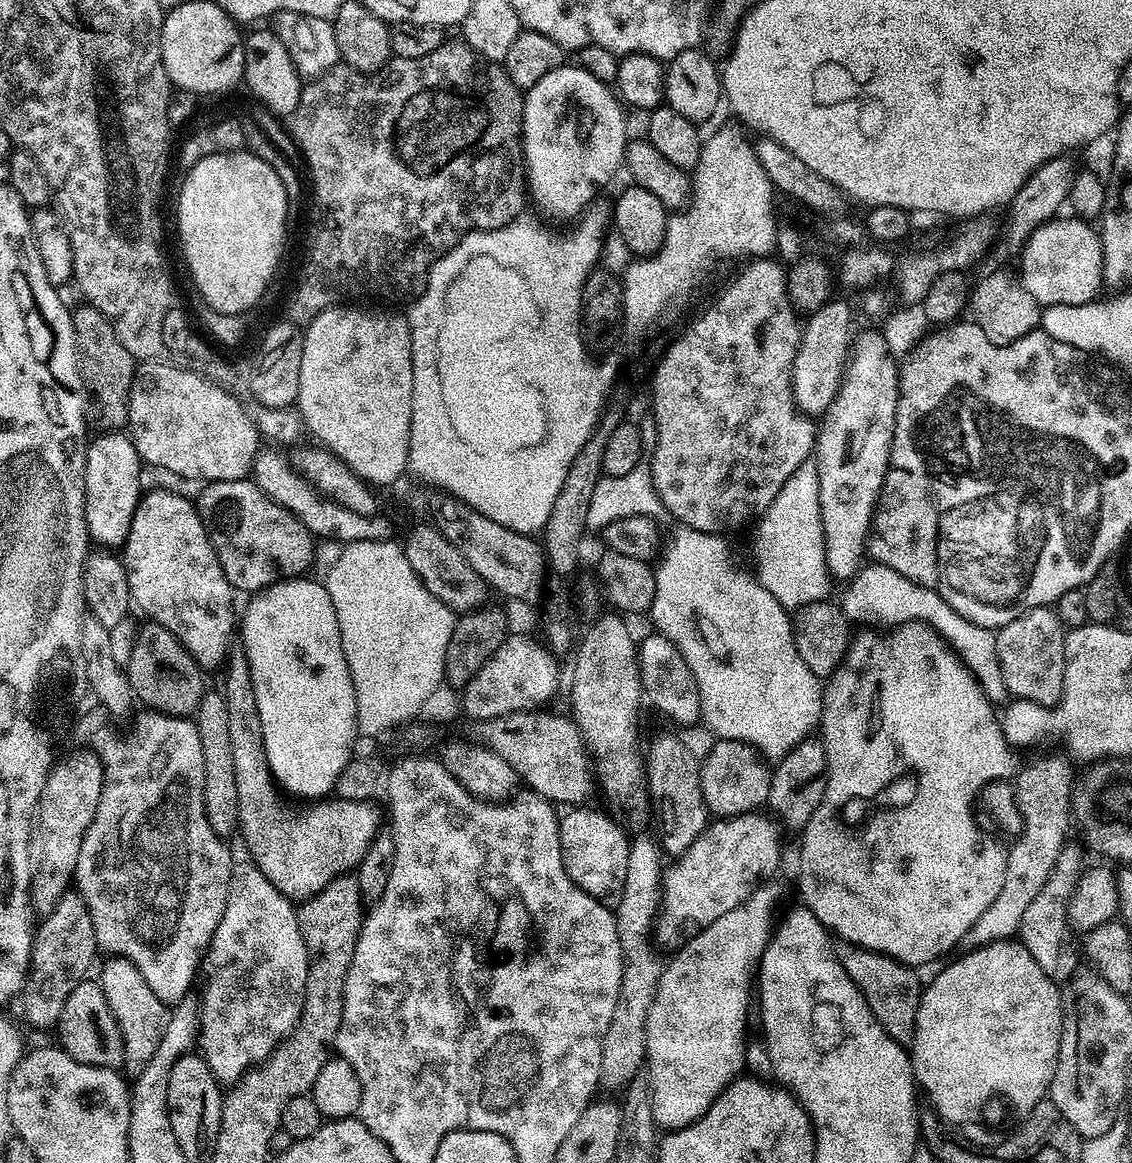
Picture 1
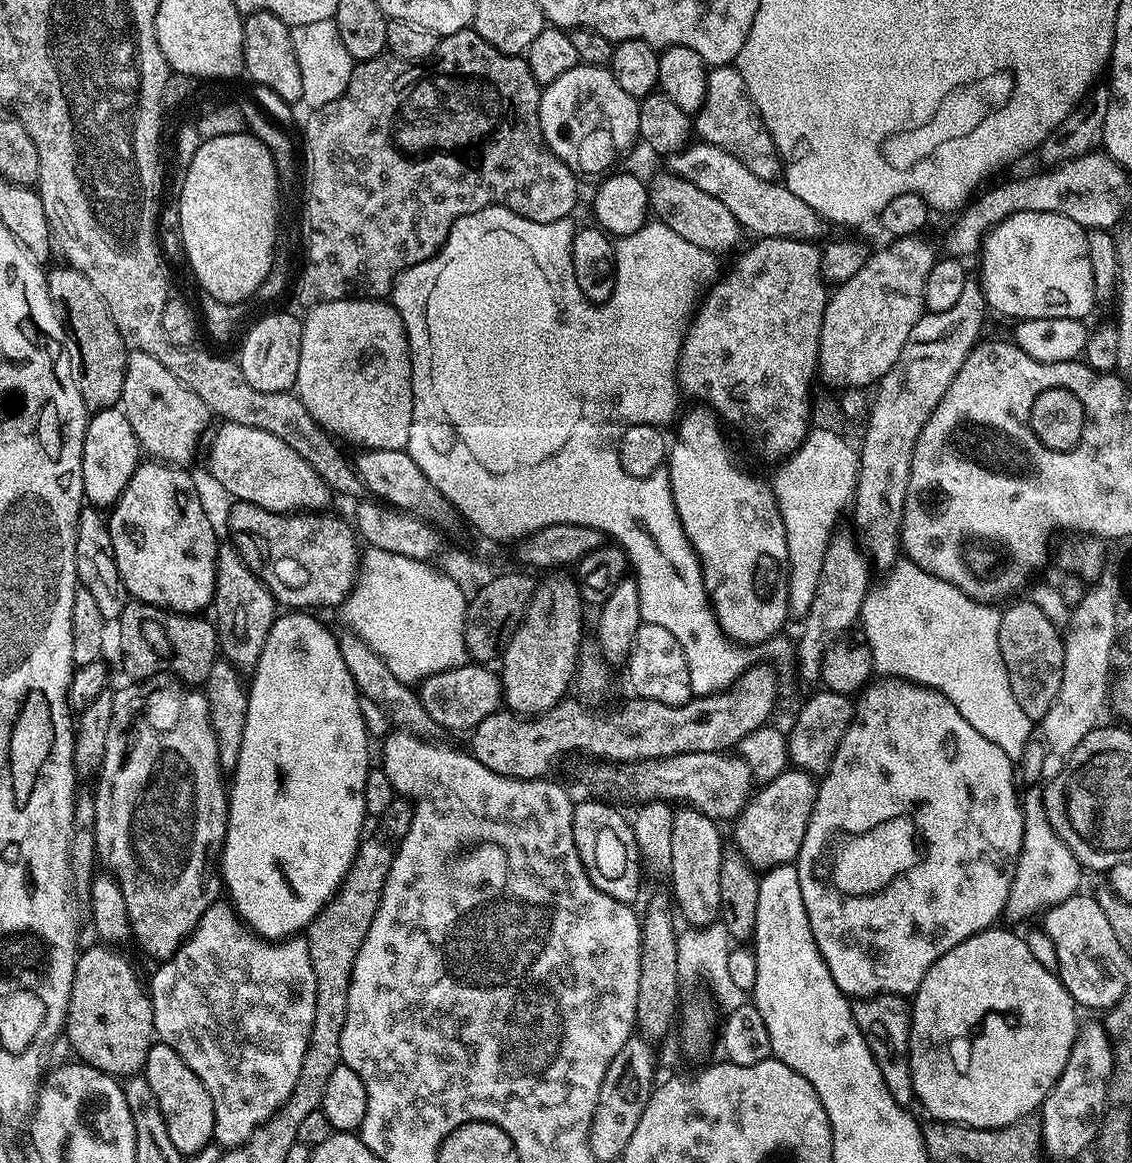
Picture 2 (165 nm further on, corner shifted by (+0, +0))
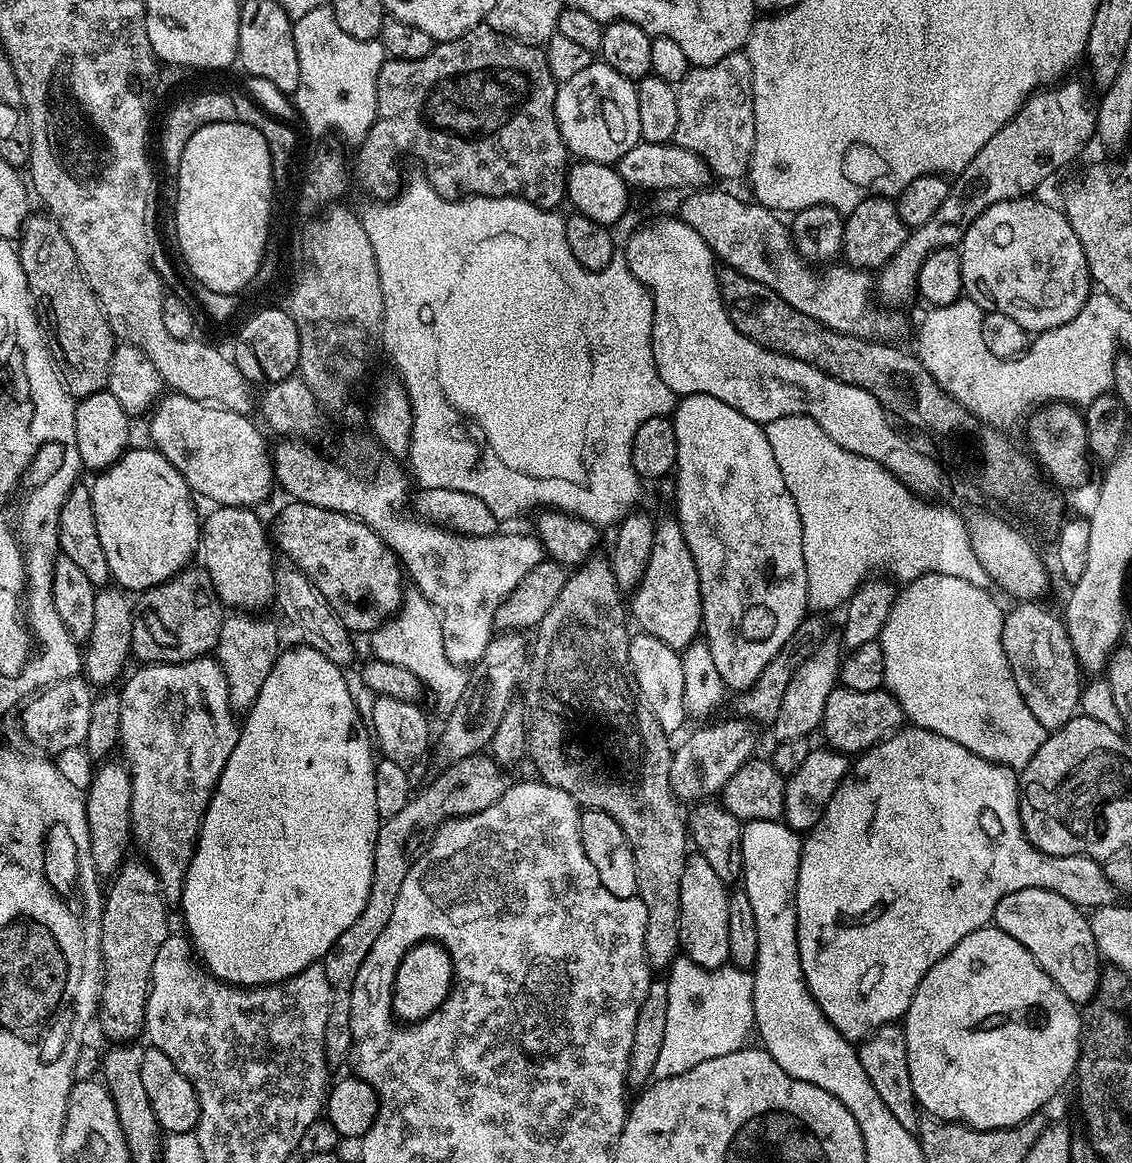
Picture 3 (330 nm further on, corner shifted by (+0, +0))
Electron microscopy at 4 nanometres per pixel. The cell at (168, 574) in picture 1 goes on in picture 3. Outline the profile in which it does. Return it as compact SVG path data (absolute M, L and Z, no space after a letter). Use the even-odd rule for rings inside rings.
M133 447L125 452L118 462L103 469L97 475L100 477L90 484L94 522L98 522L98 539L102 542L102 550L106 550L112 580L132 594L147 592L149 588L165 584L170 577L189 567L197 555L202 535L202 520L199 515L196 517L197 501L192 489L161 452L156 451L155 447L147 447Z

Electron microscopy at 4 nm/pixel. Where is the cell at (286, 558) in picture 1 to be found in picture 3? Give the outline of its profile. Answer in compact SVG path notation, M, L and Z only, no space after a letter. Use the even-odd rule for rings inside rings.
M288 502L288 505L281 510L276 516L276 525L271 525L271 535L274 537L274 544L277 549L280 548L285 552L287 559L291 561L295 567L310 578L310 582L314 582L314 586L318 586L318 590L326 598L326 602L335 610L338 614L338 618L347 626L349 632L353 634L359 634L359 632L365 632L365 634L371 634L376 632L385 624L387 620L391 620L397 612L400 611L400 605L404 603L404 594L406 591L405 573L402 571L402 565L395 552L389 550L378 538L378 534L374 534L374 530L370 530L362 523L361 520L355 520L353 516L347 516L341 512L335 512L334 510L326 510L322 506L310 506L309 504L302 504L299 502Z

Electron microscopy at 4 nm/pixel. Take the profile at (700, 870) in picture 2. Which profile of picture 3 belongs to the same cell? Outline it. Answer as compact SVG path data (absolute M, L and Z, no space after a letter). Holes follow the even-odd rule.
M692 854L684 861L680 879L680 946L683 955L700 967L722 968L729 963L729 889L720 881L718 874L706 858Z

